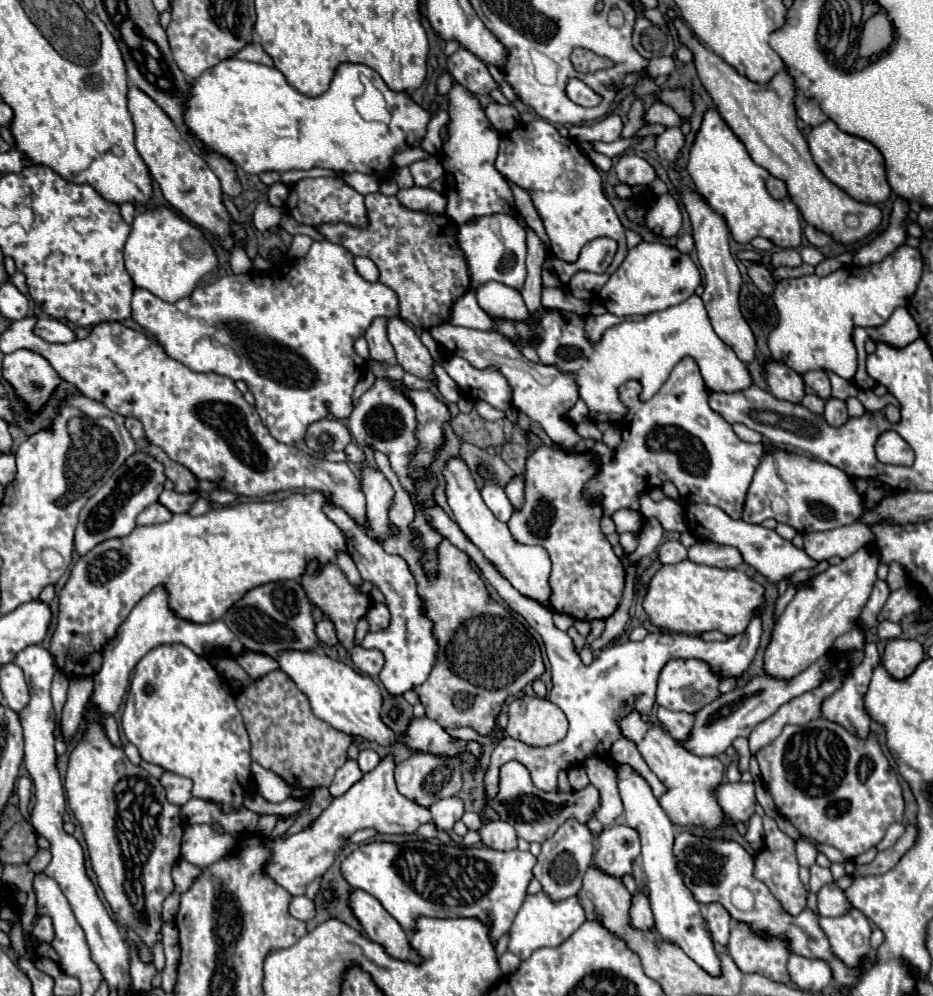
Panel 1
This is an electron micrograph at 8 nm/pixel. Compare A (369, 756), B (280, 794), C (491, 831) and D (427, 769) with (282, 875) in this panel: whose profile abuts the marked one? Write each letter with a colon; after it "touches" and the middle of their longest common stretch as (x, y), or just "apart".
A: touches (373, 768)
B: apart
C: apart
D: touches (404, 795)

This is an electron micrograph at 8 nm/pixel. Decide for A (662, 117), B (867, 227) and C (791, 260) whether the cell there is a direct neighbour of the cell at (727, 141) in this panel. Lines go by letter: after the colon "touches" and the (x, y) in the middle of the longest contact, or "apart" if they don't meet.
A: apart
B: touches (740, 141)
C: touches (787, 248)

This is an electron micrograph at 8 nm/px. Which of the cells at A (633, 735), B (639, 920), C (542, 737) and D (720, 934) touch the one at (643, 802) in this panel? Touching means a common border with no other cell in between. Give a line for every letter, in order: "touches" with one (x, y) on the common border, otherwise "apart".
A: touches (666, 813)
B: touches (651, 911)
C: apart
D: touches (704, 924)

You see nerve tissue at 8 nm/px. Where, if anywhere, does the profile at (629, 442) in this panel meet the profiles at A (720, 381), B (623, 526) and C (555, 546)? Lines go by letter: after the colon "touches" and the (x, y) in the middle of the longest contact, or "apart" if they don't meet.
A: touches (666, 379)
B: touches (625, 509)
C: touches (595, 500)

